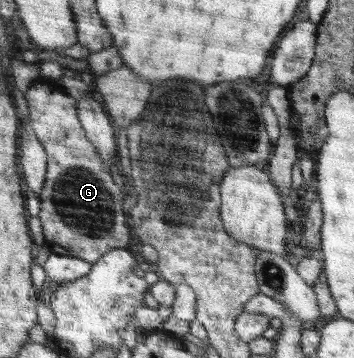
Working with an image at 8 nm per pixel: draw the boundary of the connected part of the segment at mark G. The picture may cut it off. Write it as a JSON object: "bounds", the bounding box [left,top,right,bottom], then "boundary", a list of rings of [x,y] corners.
{"bounds":[26,80,130,264],"boundary":[[[53,80],[37,81],[26,94],[28,112],[30,112],[30,126],[38,140],[42,142],[48,154],[48,170],[46,182],[40,192],[42,210],[38,214],[44,230],[44,245],[55,255],[76,257],[94,264],[102,256],[114,248],[125,248],[130,240],[126,218],[122,212],[125,194],[112,182],[110,170],[106,168],[96,147],[89,141],[85,130],[80,128],[80,116],[77,114],[77,99],[68,96],[60,90],[58,82]]]}

